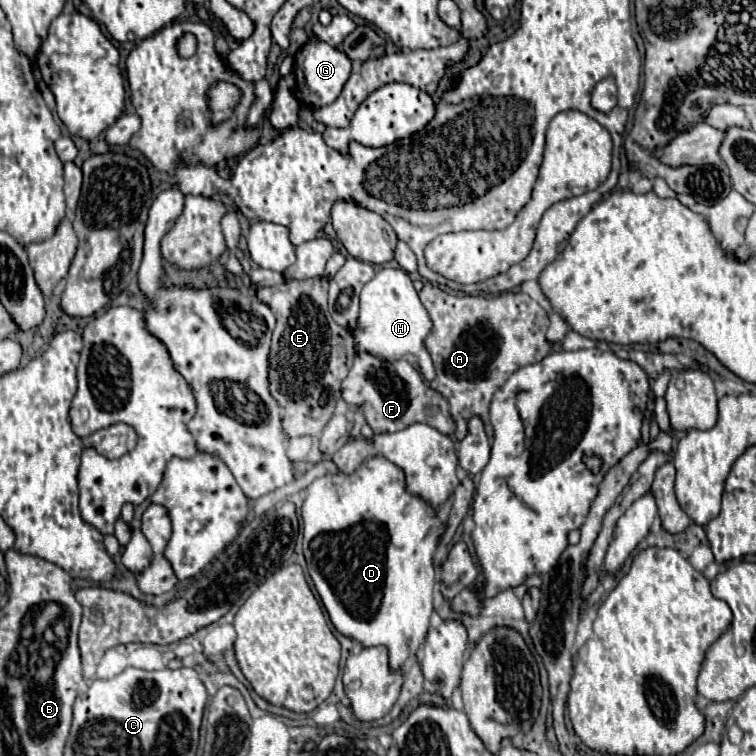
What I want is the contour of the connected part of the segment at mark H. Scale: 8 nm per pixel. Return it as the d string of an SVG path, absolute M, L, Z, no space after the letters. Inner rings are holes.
M381 268L371 282L367 282L360 294L359 324L353 330L355 346L385 362L395 362L403 356L413 356L418 363L418 369L429 382L436 377L431 354L423 346L427 334L431 332L431 318L425 306L419 300L417 290L413 288L411 278L401 268Z

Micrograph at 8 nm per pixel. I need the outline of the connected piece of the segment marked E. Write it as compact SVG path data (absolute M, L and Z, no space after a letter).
M327 278L285 280L271 288L259 288L257 298L277 316L269 354L271 394L283 408L283 428L293 436L319 436L331 420L335 404L341 398L341 382L347 376L347 354L343 340L349 340L345 328L337 328L327 308Z

